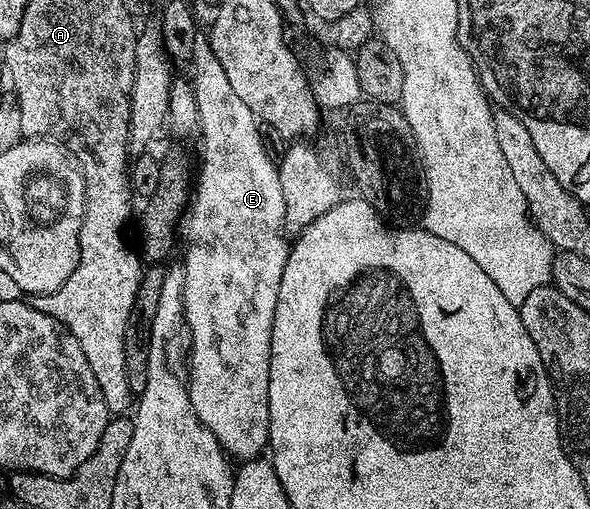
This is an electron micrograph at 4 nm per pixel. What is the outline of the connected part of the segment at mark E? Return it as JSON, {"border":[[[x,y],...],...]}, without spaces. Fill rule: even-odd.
{"border":[[[199,32],[194,39],[194,52],[190,61],[192,67],[192,75],[190,81],[192,84],[192,91],[196,97],[196,107],[198,108],[198,116],[196,121],[198,123],[198,135],[200,134],[200,158],[204,163],[200,166],[200,184],[195,185],[194,199],[190,204],[190,213],[186,218],[186,226],[188,222],[188,251],[184,254],[182,265],[184,267],[184,311],[186,312],[186,320],[188,321],[188,337],[190,339],[190,377],[188,380],[188,395],[190,396],[190,404],[194,408],[194,412],[198,416],[198,420],[206,428],[210,428],[210,432],[214,432],[214,440],[218,440],[218,444],[224,449],[224,453],[228,455],[229,459],[237,460],[241,463],[250,462],[253,458],[259,458],[268,450],[268,437],[270,436],[270,340],[272,339],[272,329],[274,328],[274,308],[278,308],[278,284],[282,284],[282,272],[286,268],[286,260],[288,259],[288,251],[290,249],[289,239],[286,237],[282,227],[284,224],[284,213],[286,212],[286,204],[282,201],[282,184],[278,184],[278,166],[270,156],[264,151],[262,136],[259,135],[258,119],[250,112],[250,108],[246,105],[239,96],[234,92],[234,87],[230,84],[230,79],[226,76],[226,71],[222,68],[222,64],[218,64],[218,56],[214,56],[212,45],[208,39],[207,33]]]}

